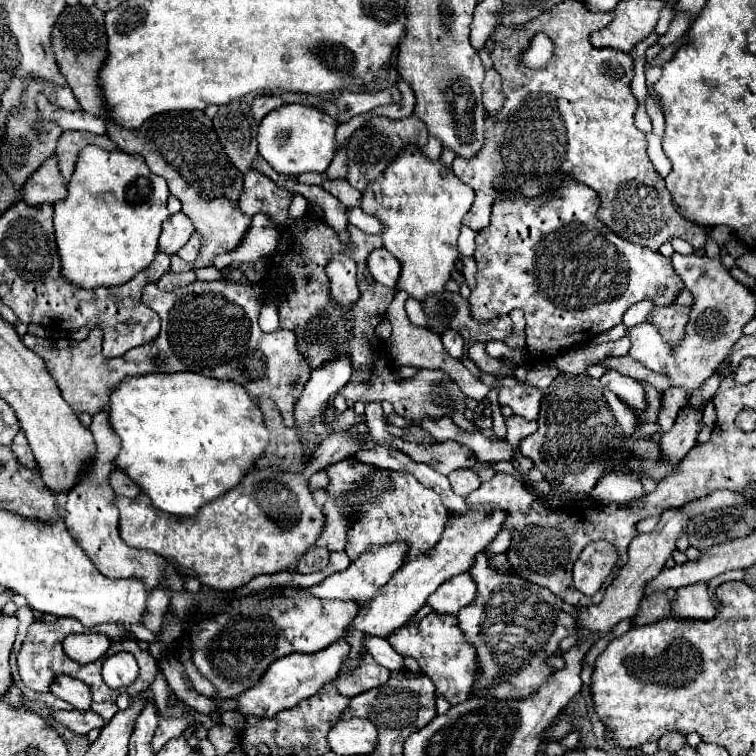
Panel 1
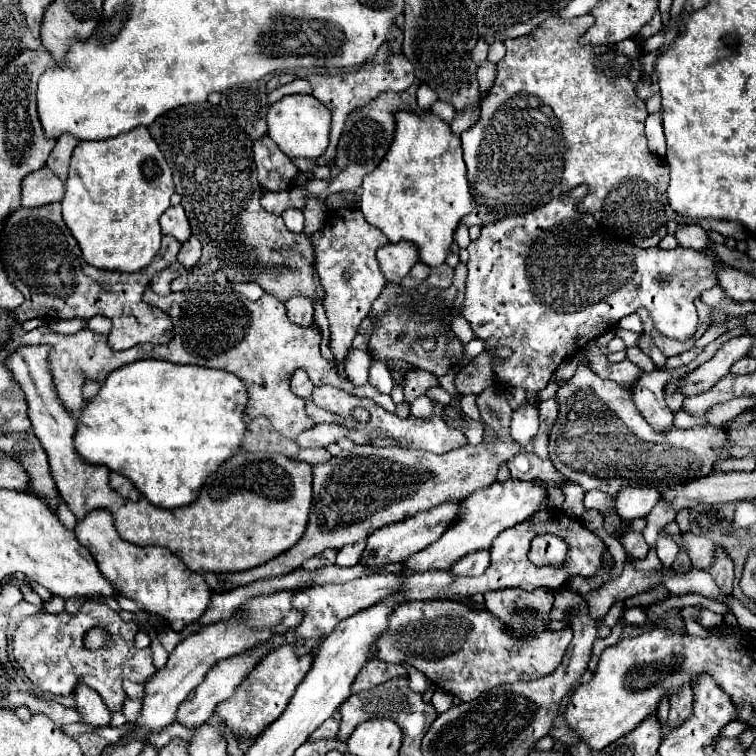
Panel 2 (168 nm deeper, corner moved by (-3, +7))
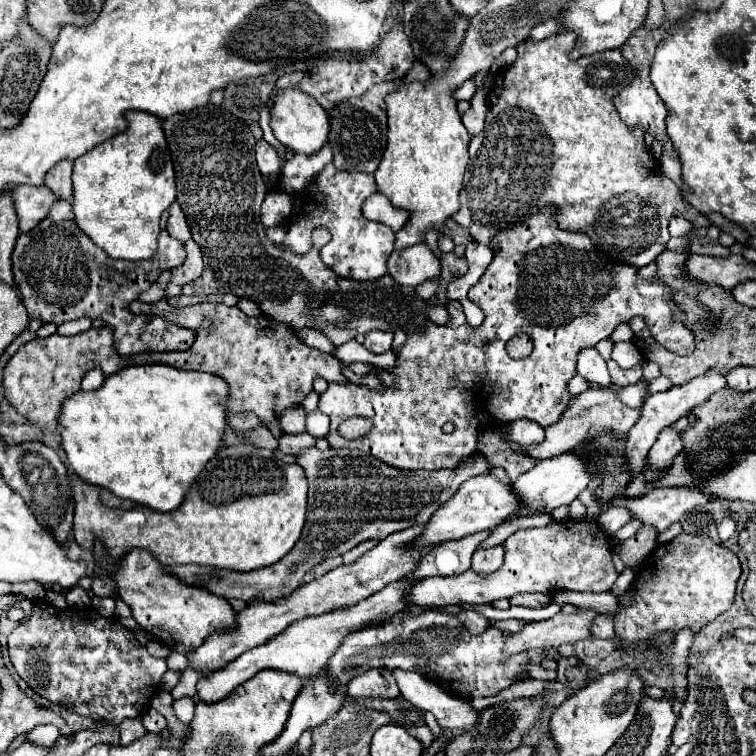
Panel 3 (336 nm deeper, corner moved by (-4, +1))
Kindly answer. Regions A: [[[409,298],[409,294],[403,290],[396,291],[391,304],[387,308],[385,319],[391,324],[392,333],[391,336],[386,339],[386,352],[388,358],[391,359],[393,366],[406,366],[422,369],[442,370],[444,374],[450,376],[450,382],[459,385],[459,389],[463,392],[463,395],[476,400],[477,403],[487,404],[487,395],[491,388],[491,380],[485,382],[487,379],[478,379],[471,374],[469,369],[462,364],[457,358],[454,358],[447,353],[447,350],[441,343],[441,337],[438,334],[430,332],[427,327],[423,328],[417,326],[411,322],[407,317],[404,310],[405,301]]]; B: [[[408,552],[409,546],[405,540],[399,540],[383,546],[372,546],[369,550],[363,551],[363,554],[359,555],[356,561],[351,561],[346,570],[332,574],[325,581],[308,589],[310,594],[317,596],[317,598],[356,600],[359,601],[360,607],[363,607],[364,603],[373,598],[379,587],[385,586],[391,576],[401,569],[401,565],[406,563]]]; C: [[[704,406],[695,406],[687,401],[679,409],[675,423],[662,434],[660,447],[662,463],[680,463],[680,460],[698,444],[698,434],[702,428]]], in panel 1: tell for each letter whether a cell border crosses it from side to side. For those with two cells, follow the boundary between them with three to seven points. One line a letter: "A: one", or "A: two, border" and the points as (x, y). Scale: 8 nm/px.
A: one
B: one
C: one

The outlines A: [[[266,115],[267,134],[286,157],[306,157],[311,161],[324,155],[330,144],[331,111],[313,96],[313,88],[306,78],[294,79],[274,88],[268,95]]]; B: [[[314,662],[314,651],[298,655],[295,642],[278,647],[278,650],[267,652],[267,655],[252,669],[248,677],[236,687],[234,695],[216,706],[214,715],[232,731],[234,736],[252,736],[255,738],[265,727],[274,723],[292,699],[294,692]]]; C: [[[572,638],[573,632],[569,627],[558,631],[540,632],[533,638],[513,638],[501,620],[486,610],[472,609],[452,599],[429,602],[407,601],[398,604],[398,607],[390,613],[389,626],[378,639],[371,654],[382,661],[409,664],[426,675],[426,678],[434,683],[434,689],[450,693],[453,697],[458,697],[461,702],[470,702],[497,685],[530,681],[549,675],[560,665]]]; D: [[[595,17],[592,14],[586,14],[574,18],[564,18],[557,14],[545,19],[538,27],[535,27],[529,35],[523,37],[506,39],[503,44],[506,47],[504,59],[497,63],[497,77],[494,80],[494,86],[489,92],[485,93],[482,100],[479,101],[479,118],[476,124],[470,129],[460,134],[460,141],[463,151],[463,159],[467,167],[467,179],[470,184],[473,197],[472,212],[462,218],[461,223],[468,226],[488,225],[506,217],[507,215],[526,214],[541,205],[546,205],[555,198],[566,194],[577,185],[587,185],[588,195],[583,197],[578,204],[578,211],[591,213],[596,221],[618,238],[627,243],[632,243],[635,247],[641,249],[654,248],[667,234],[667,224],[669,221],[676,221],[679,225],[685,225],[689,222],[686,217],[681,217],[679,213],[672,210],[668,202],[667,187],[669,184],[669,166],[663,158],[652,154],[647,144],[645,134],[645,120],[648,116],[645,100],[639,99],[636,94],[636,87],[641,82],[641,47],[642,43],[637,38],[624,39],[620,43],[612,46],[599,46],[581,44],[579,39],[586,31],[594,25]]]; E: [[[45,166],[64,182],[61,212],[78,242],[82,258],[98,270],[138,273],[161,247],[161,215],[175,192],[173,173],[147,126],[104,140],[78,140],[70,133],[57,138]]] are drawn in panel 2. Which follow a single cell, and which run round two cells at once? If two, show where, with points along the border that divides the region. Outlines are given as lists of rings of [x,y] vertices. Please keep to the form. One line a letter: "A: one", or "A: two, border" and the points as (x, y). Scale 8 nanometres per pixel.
A: two, border (312, 95), (301, 93), (286, 94), (269, 104)
B: one
C: one
D: one
E: two, border (79, 140), (73, 148), (69, 160), (68, 173), (64, 182)

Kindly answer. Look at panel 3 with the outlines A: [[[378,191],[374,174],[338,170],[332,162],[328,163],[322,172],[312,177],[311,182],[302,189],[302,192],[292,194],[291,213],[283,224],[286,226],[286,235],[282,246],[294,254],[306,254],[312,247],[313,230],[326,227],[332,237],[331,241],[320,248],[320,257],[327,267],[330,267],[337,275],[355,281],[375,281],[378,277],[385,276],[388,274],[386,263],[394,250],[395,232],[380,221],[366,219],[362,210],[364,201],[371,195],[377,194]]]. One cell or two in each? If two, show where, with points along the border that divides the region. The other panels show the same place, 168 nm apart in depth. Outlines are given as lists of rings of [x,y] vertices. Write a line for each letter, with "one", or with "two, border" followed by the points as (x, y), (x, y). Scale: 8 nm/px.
A: one

